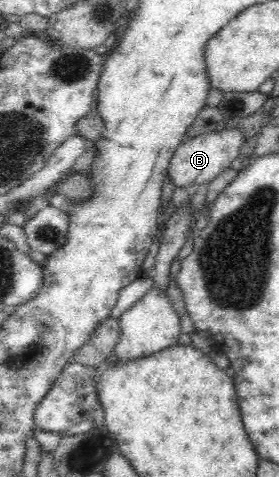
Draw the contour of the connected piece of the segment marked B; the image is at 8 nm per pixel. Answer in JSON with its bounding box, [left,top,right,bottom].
[168,124,245,188]

